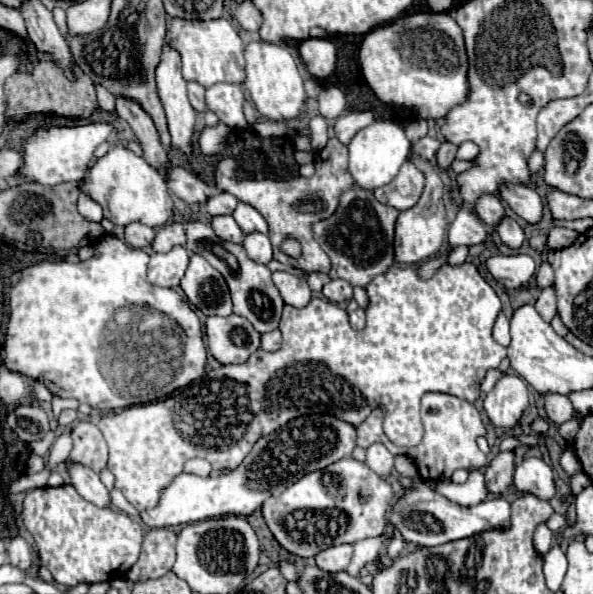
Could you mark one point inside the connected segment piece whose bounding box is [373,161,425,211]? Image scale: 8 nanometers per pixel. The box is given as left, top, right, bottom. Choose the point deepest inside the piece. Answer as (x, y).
(403, 192)

